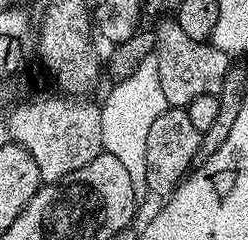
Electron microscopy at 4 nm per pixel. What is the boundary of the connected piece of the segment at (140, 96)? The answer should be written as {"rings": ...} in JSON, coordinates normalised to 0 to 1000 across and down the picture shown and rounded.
{"rings":[[[629,225],[601,229],[560,267],[560,288],[508,333],[460,342],[427,404],[423,429],[403,433],[407,517],[415,521],[419,642],[464,654],[512,700],[528,738],[528,771],[569,804],[589,792],[593,688],[585,625],[593,621],[593,550],[625,488],[681,446],[673,404],[657,404],[657,367],[641,354],[641,271]]]}

